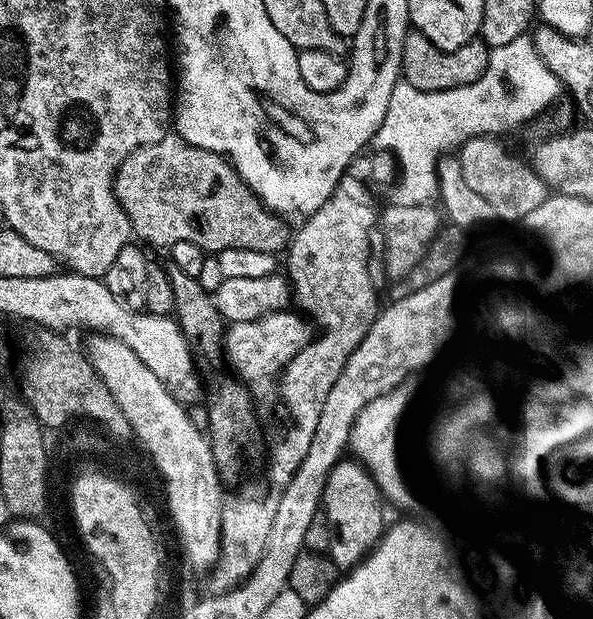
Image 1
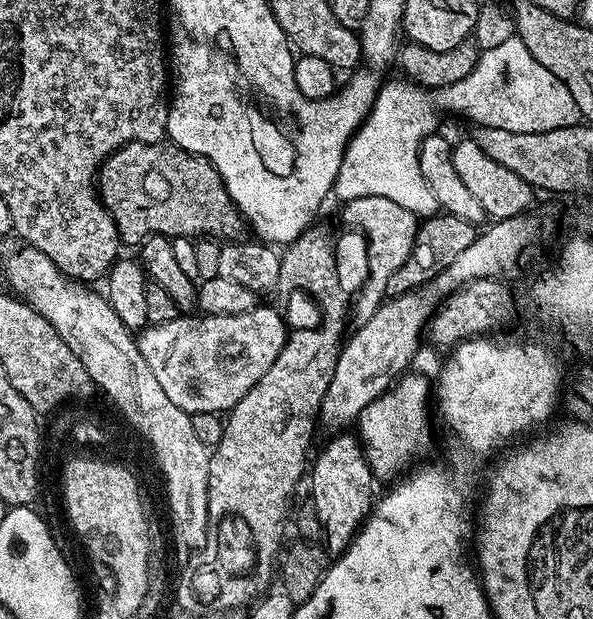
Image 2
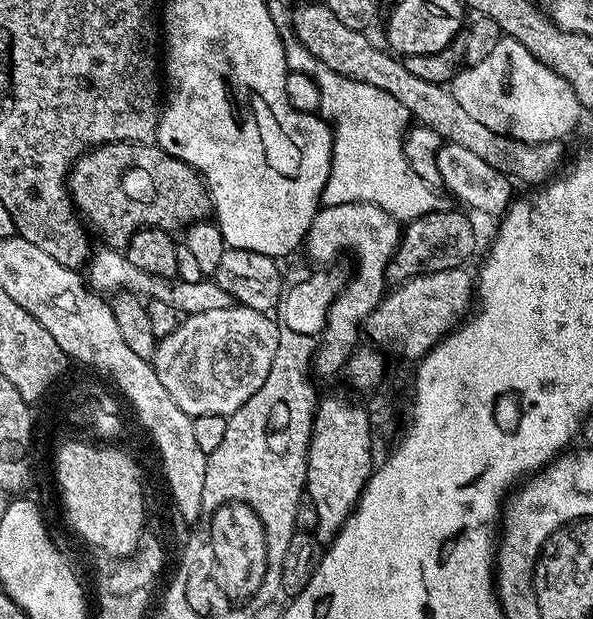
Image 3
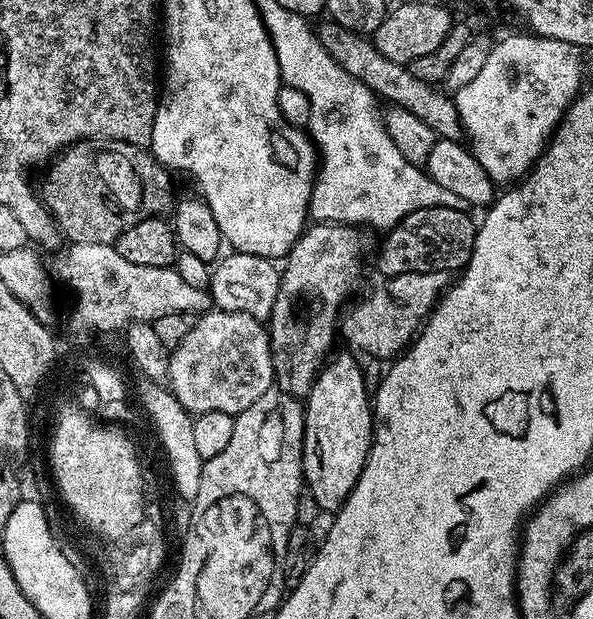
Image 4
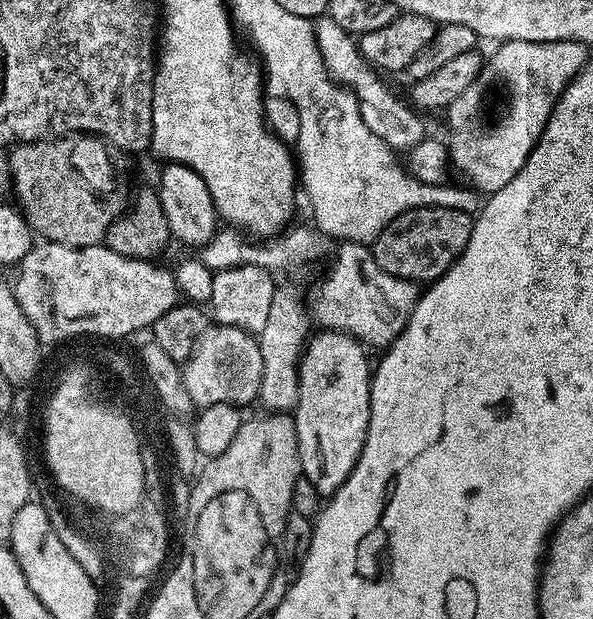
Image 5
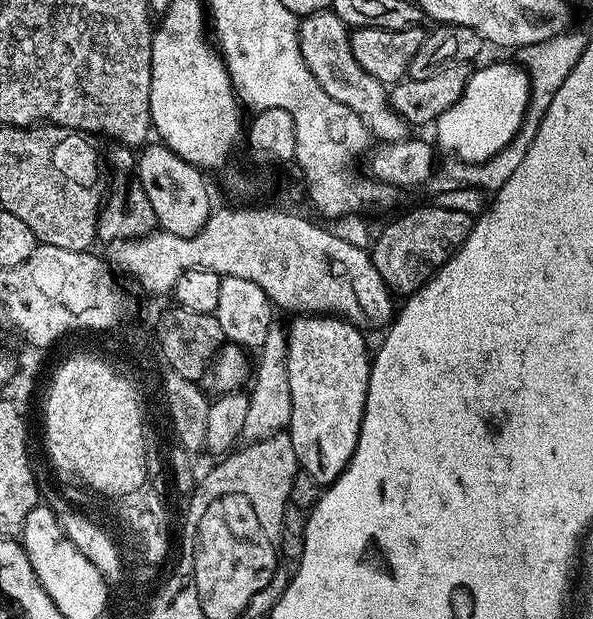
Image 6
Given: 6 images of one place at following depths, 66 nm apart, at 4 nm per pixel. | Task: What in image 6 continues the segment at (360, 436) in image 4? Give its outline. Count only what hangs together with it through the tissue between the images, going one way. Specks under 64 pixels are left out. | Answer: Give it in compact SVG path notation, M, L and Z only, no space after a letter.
M300 314L286 328L288 381L292 413L286 434L292 439L296 463L321 486L333 484L348 469L360 440L360 427L366 406L368 379L372 373L370 348L359 327L335 314Z

